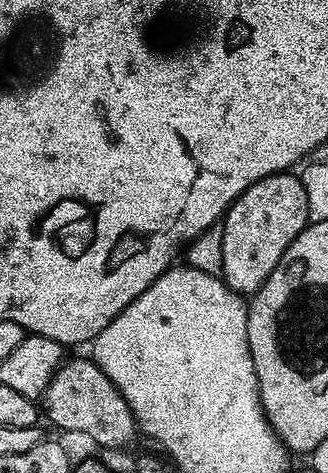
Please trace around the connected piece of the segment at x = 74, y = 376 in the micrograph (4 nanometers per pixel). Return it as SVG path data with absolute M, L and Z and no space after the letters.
M69 357L56 369L42 399L42 410L60 430L69 430L72 434L85 434L93 438L100 446L108 450L120 450L138 438L136 417L132 415L130 404L114 388L110 376L98 368L91 357Z

